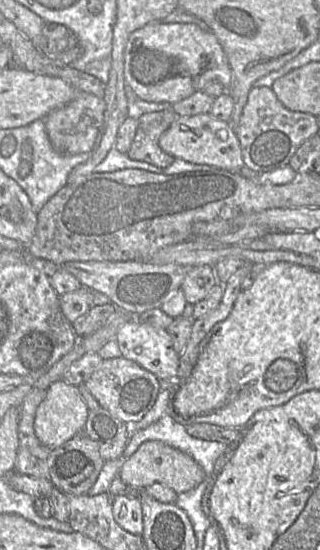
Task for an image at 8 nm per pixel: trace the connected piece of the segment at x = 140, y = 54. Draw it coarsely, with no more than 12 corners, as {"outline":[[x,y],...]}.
{"outline":[[154,21],[129,36],[137,98],[174,104],[233,73],[212,31]]}

